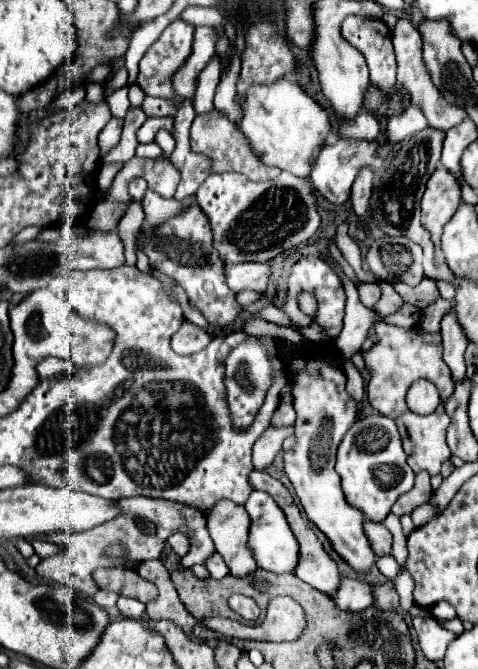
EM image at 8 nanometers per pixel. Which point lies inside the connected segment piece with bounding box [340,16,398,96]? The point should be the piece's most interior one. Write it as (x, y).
(370, 36)

